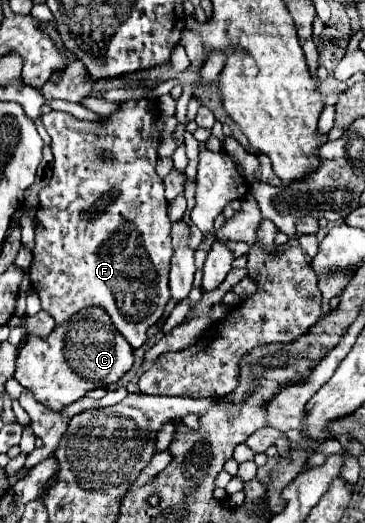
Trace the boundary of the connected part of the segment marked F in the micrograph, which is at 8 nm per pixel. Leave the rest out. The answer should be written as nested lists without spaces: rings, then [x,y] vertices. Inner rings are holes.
[[[140,99],[140,101],[126,101],[122,103],[122,109],[112,113],[110,117],[106,117],[104,123],[90,123],[90,121],[80,121],[68,113],[62,111],[50,111],[46,115],[42,115],[42,125],[48,131],[48,135],[52,137],[52,155],[54,155],[54,167],[52,167],[52,179],[46,187],[40,189],[40,205],[36,211],[36,247],[32,251],[32,265],[28,269],[30,281],[42,301],[42,309],[48,311],[54,321],[58,325],[66,323],[72,315],[76,315],[80,309],[86,307],[104,307],[114,323],[114,327],[124,335],[124,339],[132,345],[132,349],[140,349],[146,341],[148,341],[148,329],[162,317],[166,303],[170,301],[170,289],[168,289],[168,271],[170,271],[170,259],[174,255],[172,249],[172,239],[170,239],[170,219],[168,219],[168,201],[164,199],[164,183],[160,181],[160,177],[156,175],[154,167],[158,161],[158,143],[160,143],[160,135],[156,131],[156,113],[150,113],[148,107],[154,105],[152,99]],[[102,149],[106,149],[108,153],[112,153],[112,159],[102,161],[98,157],[98,153],[102,153]]]

